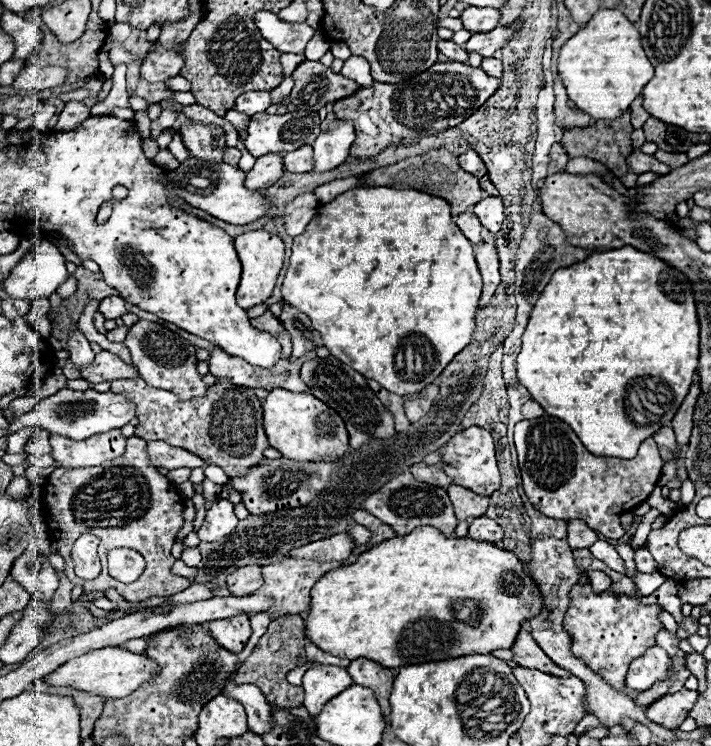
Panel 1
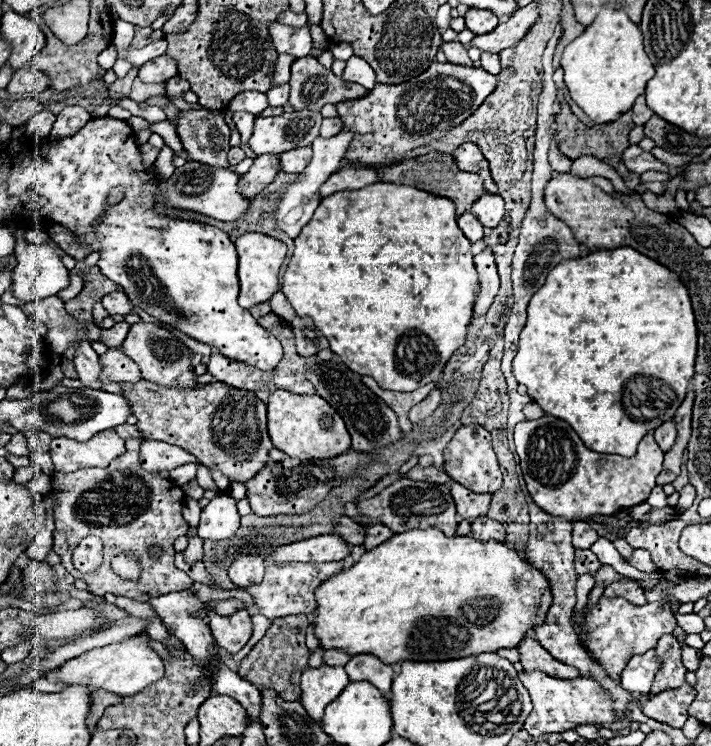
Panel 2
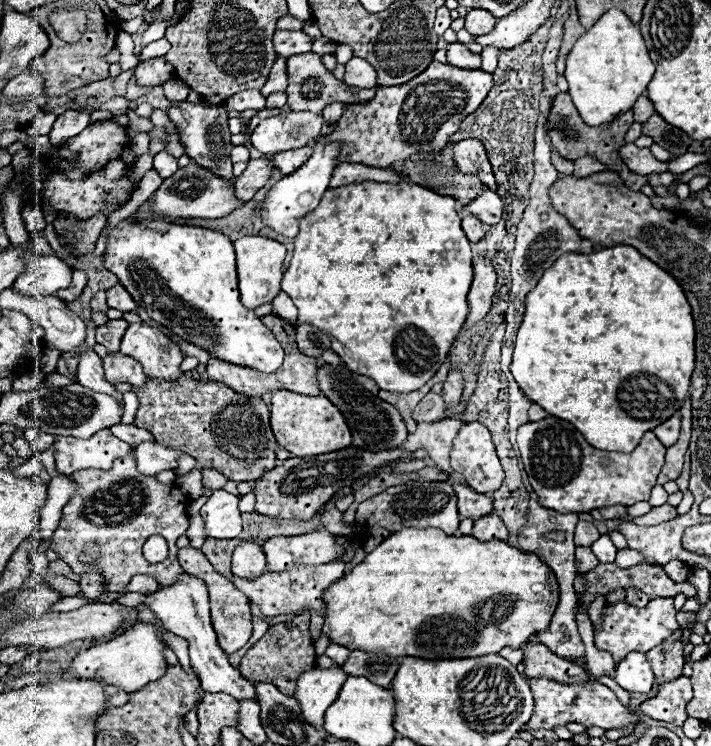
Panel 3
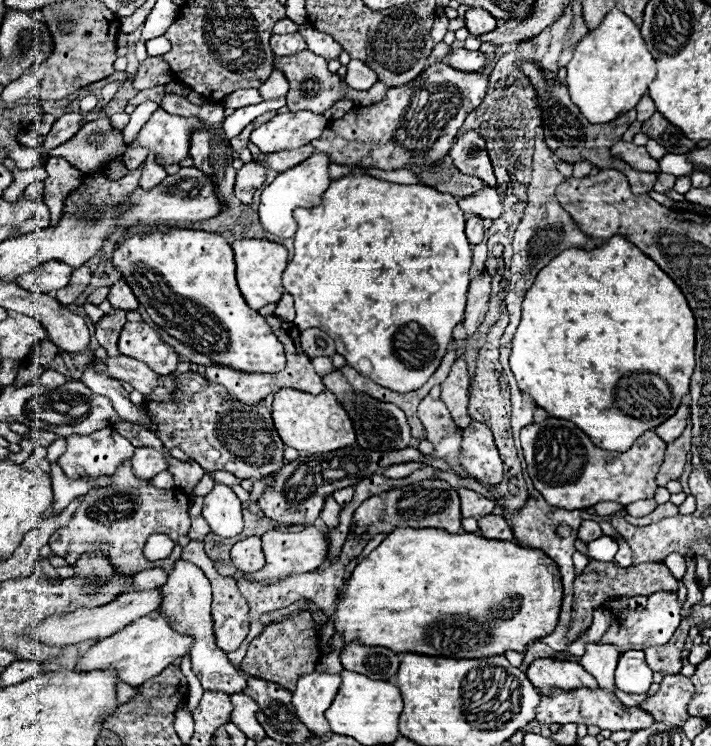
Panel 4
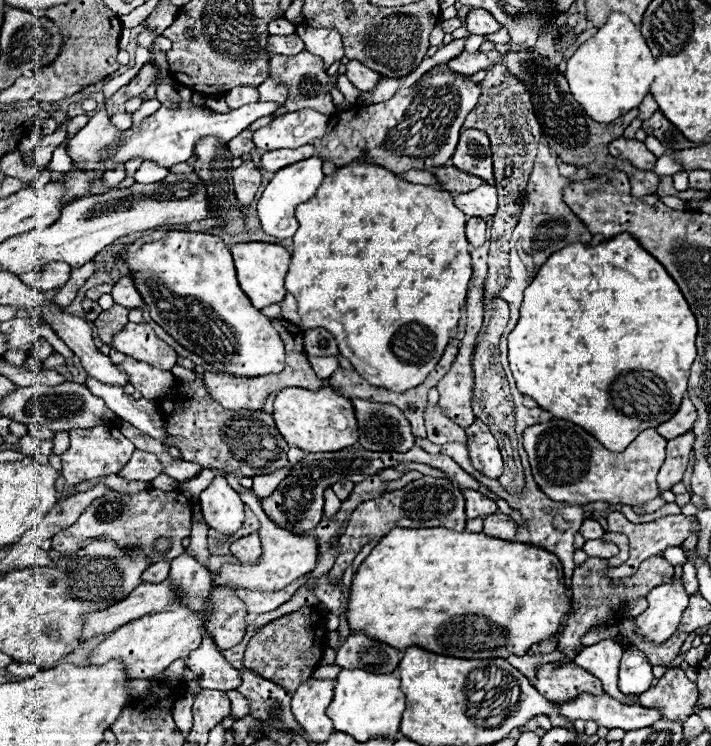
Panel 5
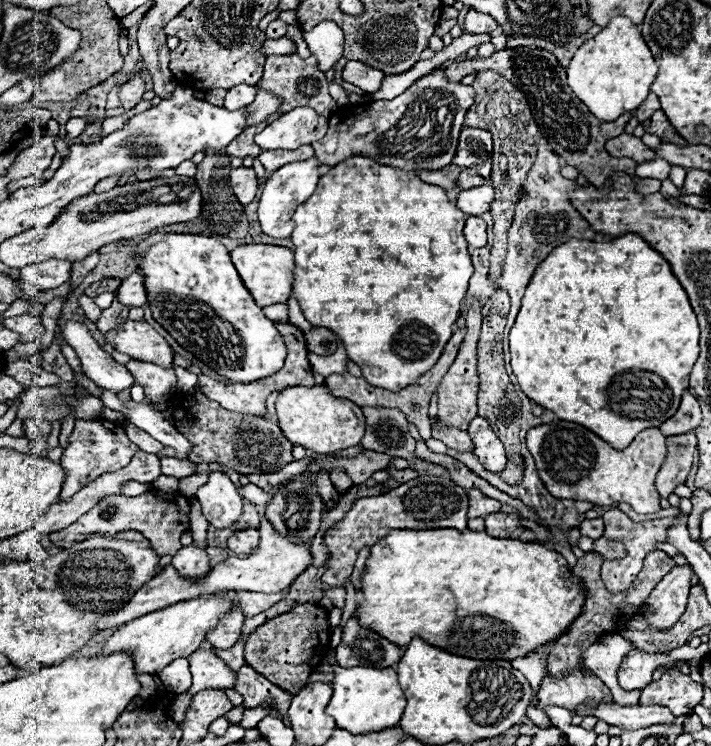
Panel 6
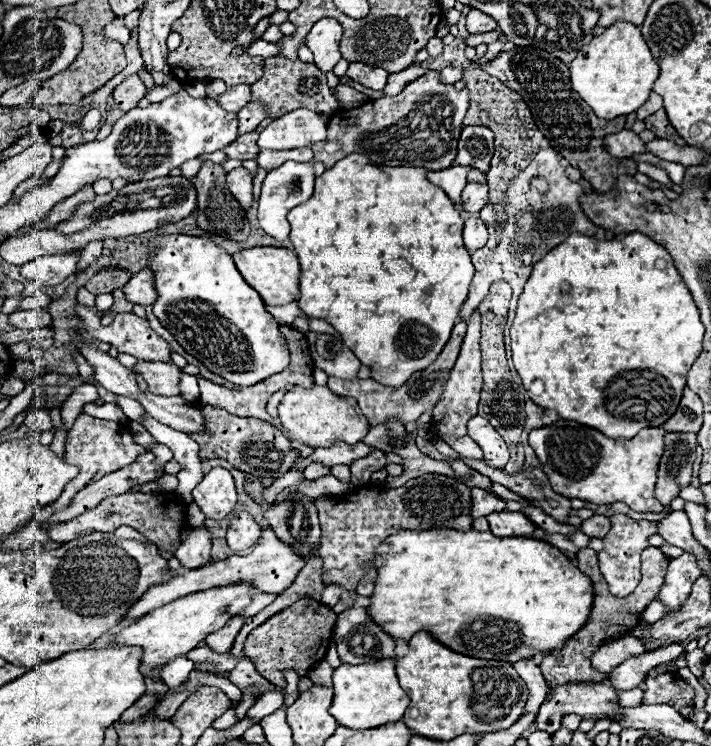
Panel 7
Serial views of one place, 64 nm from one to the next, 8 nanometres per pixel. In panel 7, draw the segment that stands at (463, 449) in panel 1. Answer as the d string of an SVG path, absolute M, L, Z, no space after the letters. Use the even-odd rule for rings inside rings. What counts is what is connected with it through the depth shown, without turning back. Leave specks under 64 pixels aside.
M474 416L468 422L468 436L482 448L484 462L492 468L504 468L508 462L508 446L502 436L490 426L490 422L482 416Z

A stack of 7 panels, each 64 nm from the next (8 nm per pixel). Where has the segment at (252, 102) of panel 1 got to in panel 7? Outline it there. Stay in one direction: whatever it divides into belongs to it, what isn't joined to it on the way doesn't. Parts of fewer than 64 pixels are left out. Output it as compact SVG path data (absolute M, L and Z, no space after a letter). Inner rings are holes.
M232 86L218 98L218 104L222 104L222 108L226 108L228 112L238 112L248 102L250 102L250 86Z

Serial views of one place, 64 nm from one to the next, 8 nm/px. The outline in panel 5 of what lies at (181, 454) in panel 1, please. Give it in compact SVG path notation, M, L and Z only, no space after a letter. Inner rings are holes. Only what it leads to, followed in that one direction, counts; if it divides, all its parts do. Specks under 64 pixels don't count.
M136 450L134 456L130 458L130 462L126 464L126 468L122 468L118 472L118 476L128 478L128 480L150 482L160 472L162 472L162 464L160 464L160 460L158 460L156 454L150 454L150 452L144 452L144 450Z

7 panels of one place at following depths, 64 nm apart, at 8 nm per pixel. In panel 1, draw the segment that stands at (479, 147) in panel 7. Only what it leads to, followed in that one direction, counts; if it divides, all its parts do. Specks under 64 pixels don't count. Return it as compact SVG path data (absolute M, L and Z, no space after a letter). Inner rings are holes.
M464 152L460 154L460 166L464 168L464 172L470 172L472 176L478 176L480 180L480 186L482 190L486 190L490 196L498 196L498 190L494 188L494 184L488 180L488 172L486 172L486 166L482 164L480 156L476 152Z

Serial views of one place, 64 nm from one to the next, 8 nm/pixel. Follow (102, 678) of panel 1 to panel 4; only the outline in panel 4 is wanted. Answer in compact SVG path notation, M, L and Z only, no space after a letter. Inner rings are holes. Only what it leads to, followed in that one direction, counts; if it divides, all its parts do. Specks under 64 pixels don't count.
M142 616L142 618L134 620L130 626L122 628L122 630L116 632L116 634L112 634L110 638L100 640L98 644L94 644L94 646L78 660L78 666L76 666L74 670L78 670L78 672L92 672L92 670L108 670L108 668L112 668L112 672L118 676L120 682L124 682L124 684L128 684L128 686L142 686L146 680L158 676L164 668L168 668L168 666L172 664L172 660L176 660L176 658L180 658L184 652L188 652L190 646L192 646L190 636L182 636L182 634L174 632L174 630L170 628L170 624L166 622L164 616Z

